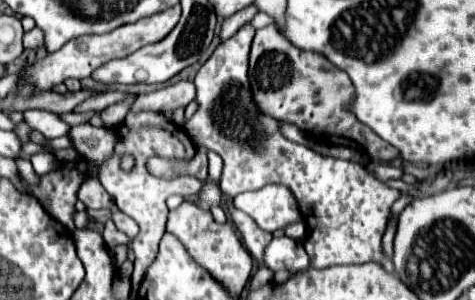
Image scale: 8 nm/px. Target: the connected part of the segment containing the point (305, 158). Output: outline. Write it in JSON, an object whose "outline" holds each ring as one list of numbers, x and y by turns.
{"outline":[[245,23,233,37,223,41,213,55,201,65,195,87,197,87,197,103,199,111,185,123,187,133,203,147,215,151,223,159,223,177,221,177,221,191,227,197,235,197,243,191,261,189,267,183,281,183,293,191,297,203,301,207,307,235,303,239,303,247,309,253,309,261,313,269,325,269,333,265,349,265,349,263,367,263,370,260,380,263,393,273,393,263,384,256,382,237,387,229,387,217,391,205,399,199,399,191,381,183,361,163,351,163,345,159,323,157,313,149,287,141,277,125,277,119,265,117,259,113,257,105,253,105,251,91,249,91,249,77,247,77,247,61,249,61,249,45,255,35,251,23]]}

